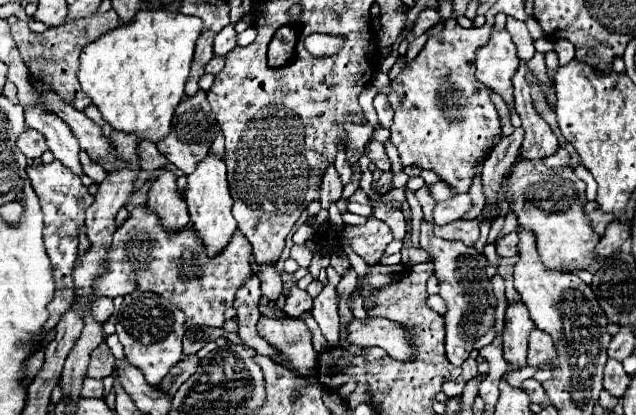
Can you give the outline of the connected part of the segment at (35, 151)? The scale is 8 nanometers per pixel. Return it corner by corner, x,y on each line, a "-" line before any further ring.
26,129
22,131
22,135
16,137
16,147
28,157
28,159
38,159
46,149
46,141
42,139
42,135
38,135
38,131
34,129

